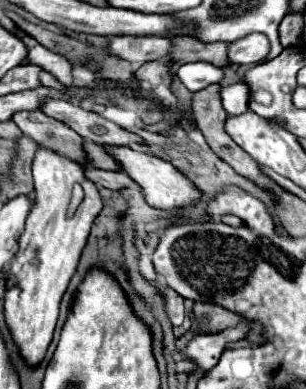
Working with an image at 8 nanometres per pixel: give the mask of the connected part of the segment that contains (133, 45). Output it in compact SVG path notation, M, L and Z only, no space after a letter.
M111 36L107 52L135 66L151 60L163 60L169 54L171 40L165 36Z

